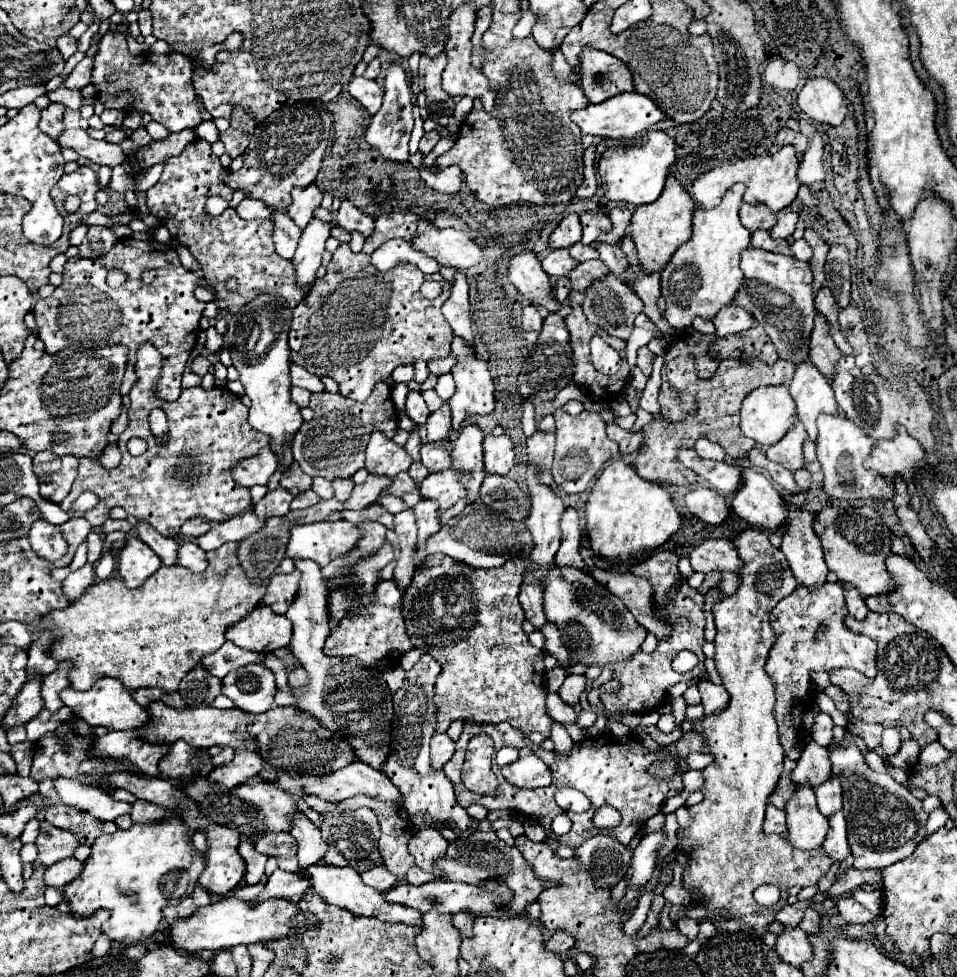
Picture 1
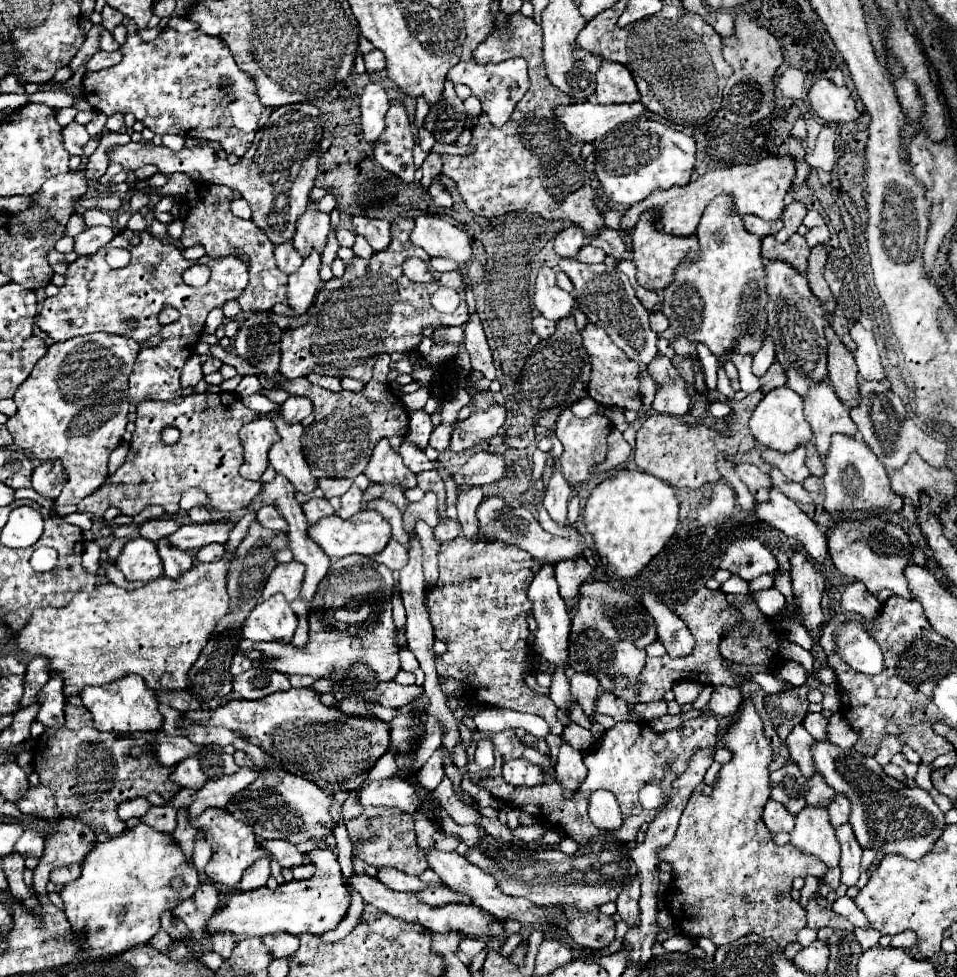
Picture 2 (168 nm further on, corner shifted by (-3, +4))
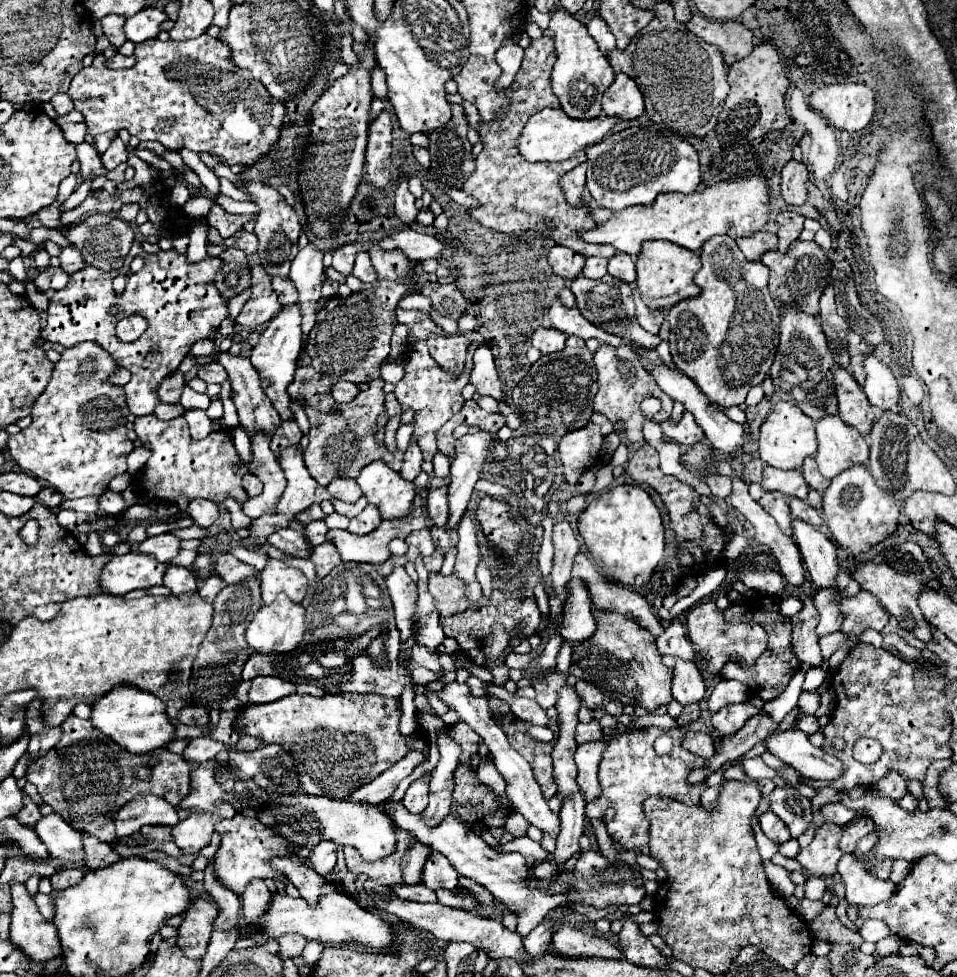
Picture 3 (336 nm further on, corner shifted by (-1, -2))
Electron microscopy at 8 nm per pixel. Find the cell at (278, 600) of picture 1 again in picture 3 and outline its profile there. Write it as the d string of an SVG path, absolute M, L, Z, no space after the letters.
M268 559L266 567L260 571L260 587L264 605L274 603L278 593L286 593L294 603L302 603L308 579L300 569L294 569L280 559Z

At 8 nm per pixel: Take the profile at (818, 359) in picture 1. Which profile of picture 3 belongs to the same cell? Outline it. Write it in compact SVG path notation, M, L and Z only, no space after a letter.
M836 369L834 373L834 383L836 383L836 397L838 397L838 417L858 429L862 435L868 435L872 431L872 425L876 423L876 411L872 411L872 405L868 403L862 387L858 381L850 375L846 369Z

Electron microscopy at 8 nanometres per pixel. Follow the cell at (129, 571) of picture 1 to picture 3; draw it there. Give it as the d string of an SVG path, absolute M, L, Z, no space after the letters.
M136 551L116 555L104 565L100 573L100 587L110 595L126 595L134 589L150 589L154 585L162 585L166 567L168 565L152 559L152 555L140 555Z

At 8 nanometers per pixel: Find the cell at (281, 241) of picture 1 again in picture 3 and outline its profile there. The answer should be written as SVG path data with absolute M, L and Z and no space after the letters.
M272 279L272 287L278 293L278 299L282 303L282 307L286 305L294 305L296 299L296 291L292 291L292 285L288 283L288 279Z

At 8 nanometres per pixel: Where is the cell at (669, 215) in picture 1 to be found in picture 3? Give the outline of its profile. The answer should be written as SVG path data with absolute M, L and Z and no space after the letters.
M648 241L642 247L642 253L636 261L636 289L648 309L670 309L678 301L700 295L700 287L694 283L694 275L700 269L700 257L694 251L688 251L670 241Z

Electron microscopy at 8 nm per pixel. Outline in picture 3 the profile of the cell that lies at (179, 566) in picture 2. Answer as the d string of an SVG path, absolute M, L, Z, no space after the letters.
M168 567L166 575L164 575L164 585L174 593L174 595L182 595L182 593L196 593L198 585L196 585L196 577L190 569L186 567Z

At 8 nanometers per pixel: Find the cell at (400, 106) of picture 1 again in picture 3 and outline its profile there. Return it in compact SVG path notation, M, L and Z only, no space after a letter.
M402 179L398 189L396 189L396 197L394 197L394 207L396 207L396 217L404 223L404 225L412 225L418 217L418 209L414 207L414 195L408 191L408 181Z

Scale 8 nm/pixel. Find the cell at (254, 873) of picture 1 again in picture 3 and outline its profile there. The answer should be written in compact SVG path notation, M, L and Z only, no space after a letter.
M254 879L246 891L242 893L242 915L250 927L256 927L260 923L260 917L268 911L268 905L272 903L272 893L268 891L266 883L262 879Z

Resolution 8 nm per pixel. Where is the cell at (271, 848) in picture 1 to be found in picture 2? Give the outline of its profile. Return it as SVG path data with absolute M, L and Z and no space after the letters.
M272 839L272 841L262 841L262 847L282 865L282 867L294 867L304 863L304 855L296 849L294 843L282 841L282 839Z

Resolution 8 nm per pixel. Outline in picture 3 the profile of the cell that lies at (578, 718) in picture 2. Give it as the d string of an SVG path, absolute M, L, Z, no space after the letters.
M594 719L590 723L578 723L576 727L576 741L578 743L588 743L588 741L598 741L602 739L602 727L600 723Z

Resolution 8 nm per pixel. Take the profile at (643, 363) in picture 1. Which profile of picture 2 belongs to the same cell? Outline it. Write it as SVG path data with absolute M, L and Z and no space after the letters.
M664 355L654 357L646 367L646 371L658 385L656 399L652 403L654 411L668 413L668 415L684 415L690 411L690 397L686 385L676 377L668 357Z

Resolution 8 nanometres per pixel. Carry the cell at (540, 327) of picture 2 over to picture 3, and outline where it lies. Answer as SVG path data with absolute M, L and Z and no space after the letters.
M538 327L536 333L532 335L532 347L536 347L542 355L558 353L564 349L564 345L566 345L566 335L550 327Z

